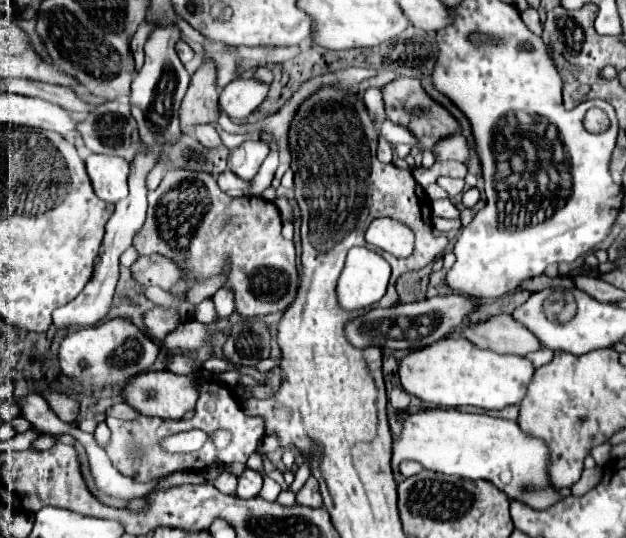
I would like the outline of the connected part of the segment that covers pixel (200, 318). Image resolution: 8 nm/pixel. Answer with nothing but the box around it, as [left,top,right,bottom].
[194,298,216,324]

